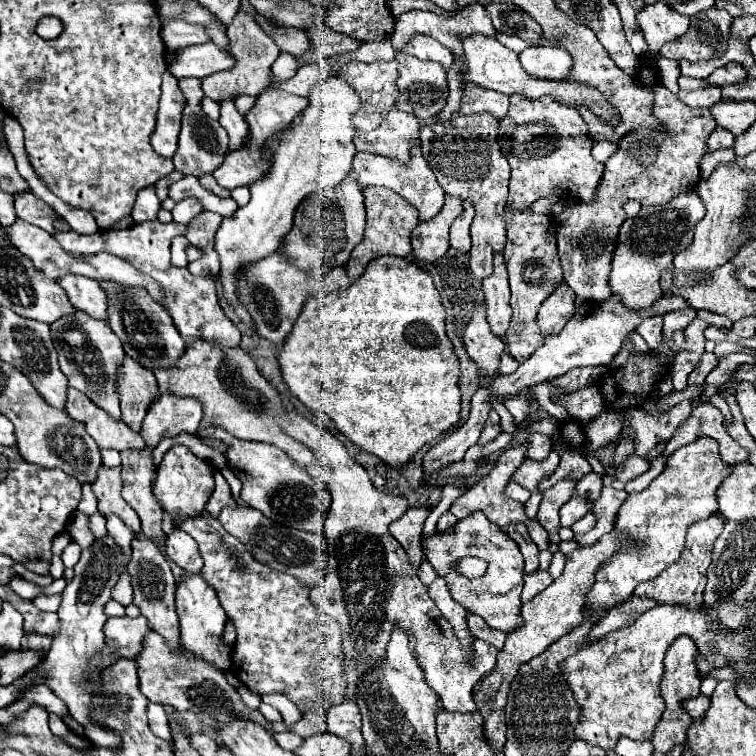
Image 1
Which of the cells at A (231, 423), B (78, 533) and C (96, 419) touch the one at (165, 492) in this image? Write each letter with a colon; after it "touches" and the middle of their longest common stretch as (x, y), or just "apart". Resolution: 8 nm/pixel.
A: apart
B: apart
C: apart

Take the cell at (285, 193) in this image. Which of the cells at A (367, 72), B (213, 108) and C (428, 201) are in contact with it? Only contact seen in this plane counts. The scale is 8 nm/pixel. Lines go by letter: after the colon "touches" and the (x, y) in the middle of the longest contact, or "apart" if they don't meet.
A: touches (357, 94)
B: apart
C: touches (352, 162)

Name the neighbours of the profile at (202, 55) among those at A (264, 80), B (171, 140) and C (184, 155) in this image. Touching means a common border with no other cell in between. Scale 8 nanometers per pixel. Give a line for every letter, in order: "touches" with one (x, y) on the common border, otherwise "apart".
A: touches (222, 70)
B: touches (173, 74)
C: touches (190, 76)

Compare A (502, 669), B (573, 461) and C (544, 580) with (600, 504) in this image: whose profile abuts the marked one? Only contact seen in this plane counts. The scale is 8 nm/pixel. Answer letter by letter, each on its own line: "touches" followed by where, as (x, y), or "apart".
A: touches (597, 541)
B: apart
C: apart

